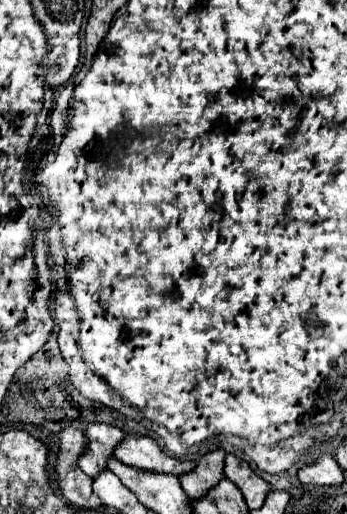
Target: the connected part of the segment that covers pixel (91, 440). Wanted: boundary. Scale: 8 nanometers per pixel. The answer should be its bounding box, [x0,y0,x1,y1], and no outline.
[78,424,124,476]

